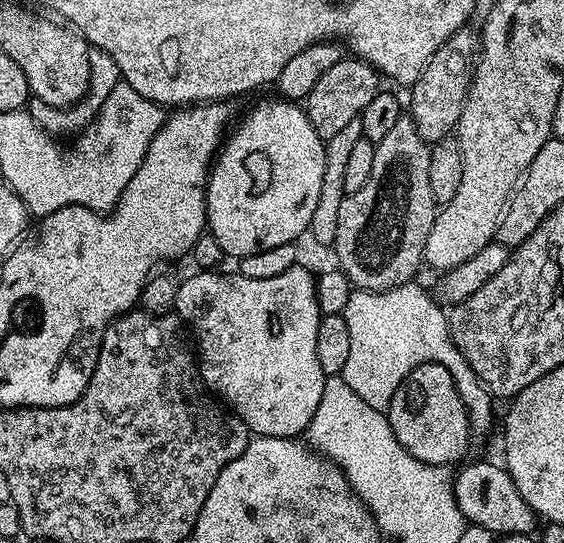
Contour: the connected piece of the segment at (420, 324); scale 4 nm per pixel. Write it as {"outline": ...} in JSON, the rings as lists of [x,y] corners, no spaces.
{"outline":[[[412,281],[390,290],[354,289],[344,312],[347,328],[351,331],[351,353],[347,355],[351,363],[351,375],[357,382],[365,382],[368,378],[373,382],[381,382],[386,370],[394,374],[394,379],[400,380],[419,364],[443,364],[443,368],[451,372],[455,388],[467,408],[472,433],[485,434],[493,426],[495,399],[479,376],[475,376],[463,352],[455,348],[453,337],[449,334],[446,311],[441,311],[442,307],[436,301],[433,303],[428,292],[417,285],[416,281]]]}

